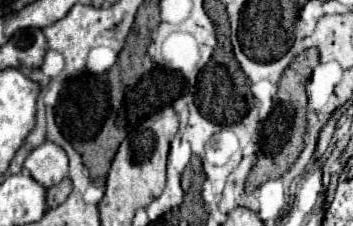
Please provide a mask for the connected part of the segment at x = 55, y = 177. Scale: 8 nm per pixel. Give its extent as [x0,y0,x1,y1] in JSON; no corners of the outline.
[24,141,68,187]

